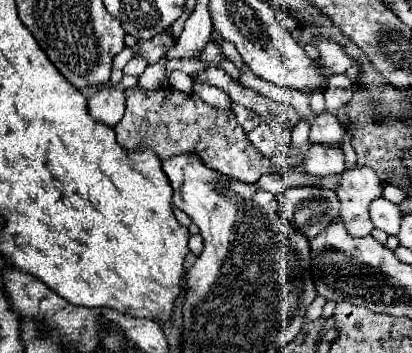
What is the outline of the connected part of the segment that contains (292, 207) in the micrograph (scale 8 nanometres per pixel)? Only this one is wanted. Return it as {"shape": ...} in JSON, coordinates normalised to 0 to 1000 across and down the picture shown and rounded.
{"shape":[[[699,533],[670,555],[675,606],[748,680],[786,657],[825,612],[825,567],[806,538]]]}

